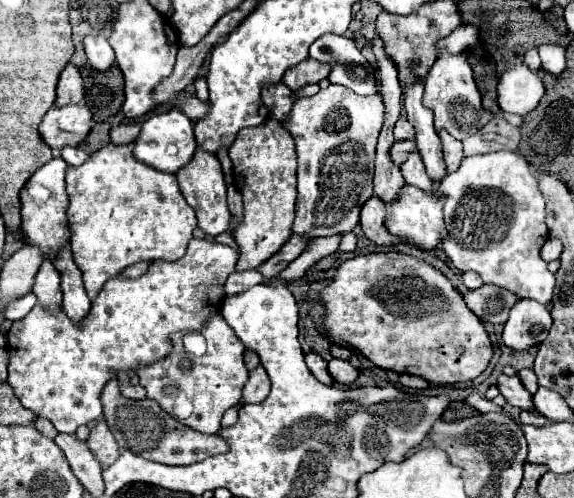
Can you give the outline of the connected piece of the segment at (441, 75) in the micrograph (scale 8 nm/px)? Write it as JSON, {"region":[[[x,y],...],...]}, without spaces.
{"region":[[[446,51],[440,53],[436,63],[432,65],[426,81],[424,81],[424,107],[434,111],[434,127],[436,133],[446,129],[454,139],[462,141],[464,137],[480,131],[486,123],[494,119],[492,113],[486,113],[482,107],[482,95],[474,83],[472,69],[468,65],[466,55],[450,55]]]}

